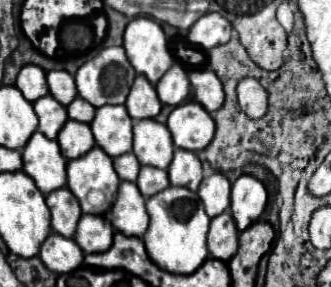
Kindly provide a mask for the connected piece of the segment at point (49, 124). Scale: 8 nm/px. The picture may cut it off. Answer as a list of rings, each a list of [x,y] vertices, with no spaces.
[[[43,96],[43,98],[39,98],[35,104],[33,104],[33,108],[35,108],[35,114],[37,114],[37,118],[39,118],[39,132],[41,134],[45,134],[47,138],[51,138],[51,140],[55,140],[57,138],[57,134],[59,134],[59,130],[63,128],[63,124],[67,122],[67,110],[53,98],[53,96]]]

